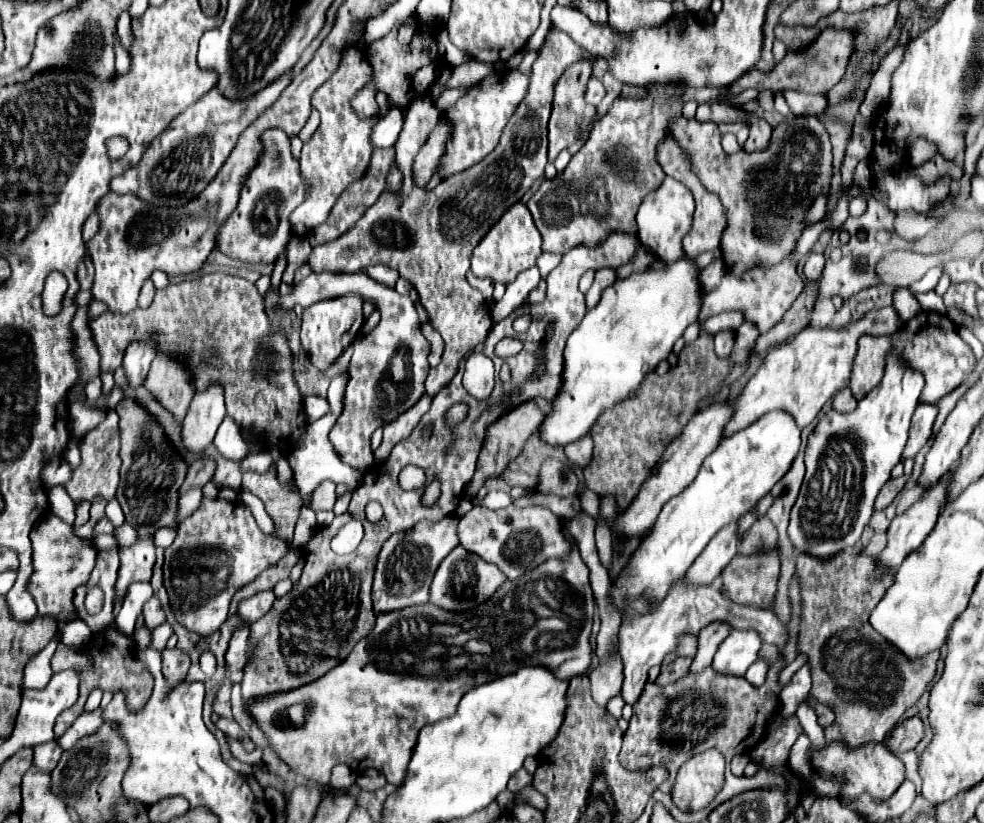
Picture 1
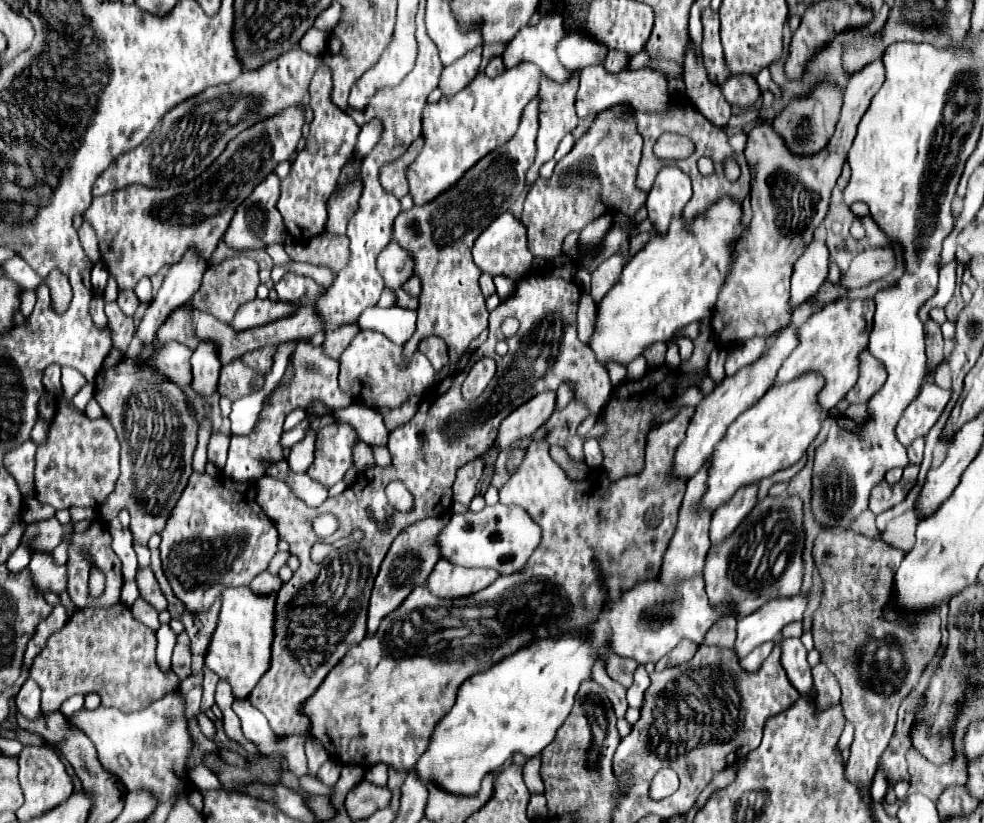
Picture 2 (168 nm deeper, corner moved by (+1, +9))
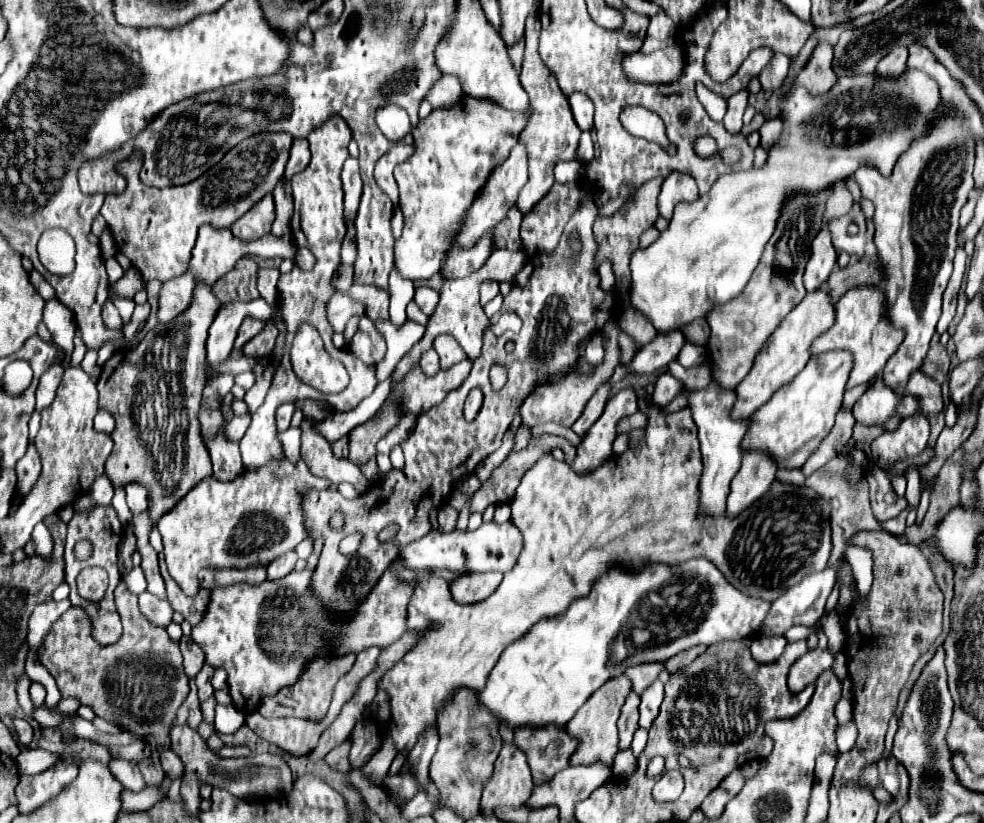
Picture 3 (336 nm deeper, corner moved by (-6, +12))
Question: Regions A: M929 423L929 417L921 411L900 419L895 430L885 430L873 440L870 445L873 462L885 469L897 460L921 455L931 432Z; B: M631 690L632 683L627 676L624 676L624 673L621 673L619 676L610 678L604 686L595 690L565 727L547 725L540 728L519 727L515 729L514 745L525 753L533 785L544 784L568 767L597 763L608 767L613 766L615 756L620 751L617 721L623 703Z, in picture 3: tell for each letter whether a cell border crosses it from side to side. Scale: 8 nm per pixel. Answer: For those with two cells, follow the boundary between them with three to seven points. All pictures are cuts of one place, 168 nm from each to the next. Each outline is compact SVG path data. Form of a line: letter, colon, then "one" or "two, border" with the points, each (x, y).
A: one
B: two, border (564, 727), (577, 741), (576, 748), (567, 760), (568, 766)

